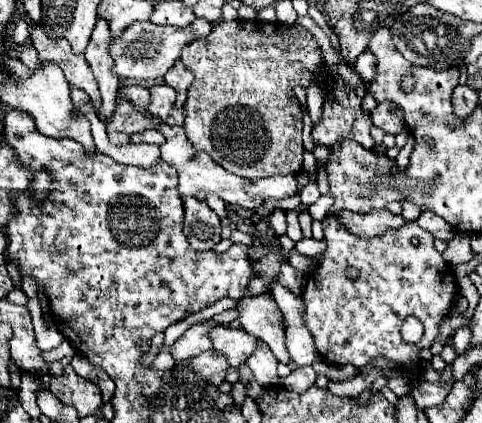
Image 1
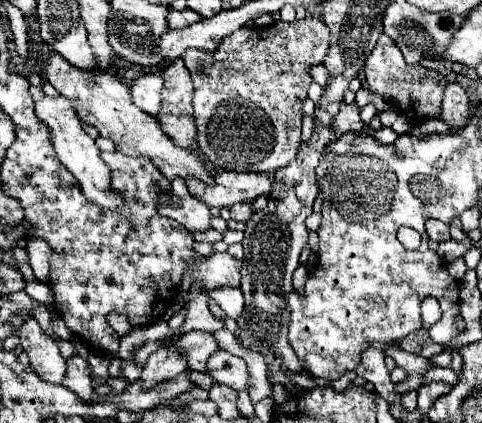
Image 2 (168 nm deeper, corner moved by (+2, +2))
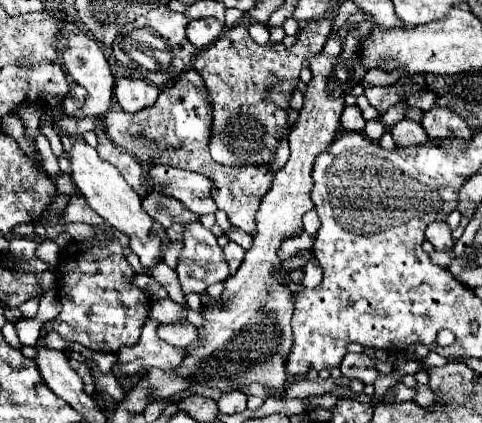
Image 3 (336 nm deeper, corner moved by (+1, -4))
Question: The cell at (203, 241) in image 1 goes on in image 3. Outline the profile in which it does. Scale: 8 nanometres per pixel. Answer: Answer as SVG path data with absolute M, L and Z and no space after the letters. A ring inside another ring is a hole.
M151 190L143 198L143 210L155 222L159 222L163 228L169 228L173 224L189 224L189 222L197 222L199 220L197 214L193 214L191 210L185 210L185 206L181 208L181 202L177 202L171 196L165 196L159 190Z

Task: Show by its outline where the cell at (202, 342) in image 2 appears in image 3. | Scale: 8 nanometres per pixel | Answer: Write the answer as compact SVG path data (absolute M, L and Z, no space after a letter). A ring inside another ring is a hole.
M147 320L141 332L141 338L135 346L123 346L119 352L119 362L123 364L125 374L137 374L141 368L151 370L173 370L183 364L183 358L187 356L187 348L177 348L173 344L167 344L157 338L155 322Z

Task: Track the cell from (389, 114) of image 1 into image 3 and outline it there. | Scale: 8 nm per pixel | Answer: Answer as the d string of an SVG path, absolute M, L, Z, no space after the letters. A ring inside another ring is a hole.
M407 118L399 120L397 124L391 126L391 136L397 146L413 146L413 144L421 144L427 140L423 126L419 122L413 122Z

